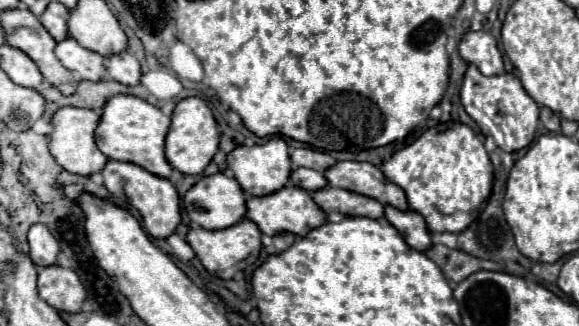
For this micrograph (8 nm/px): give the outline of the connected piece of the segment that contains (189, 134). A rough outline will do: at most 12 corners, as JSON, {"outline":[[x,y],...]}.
{"outline":[[200,98],[176,104],[166,158],[182,174],[202,174],[220,144]]}

